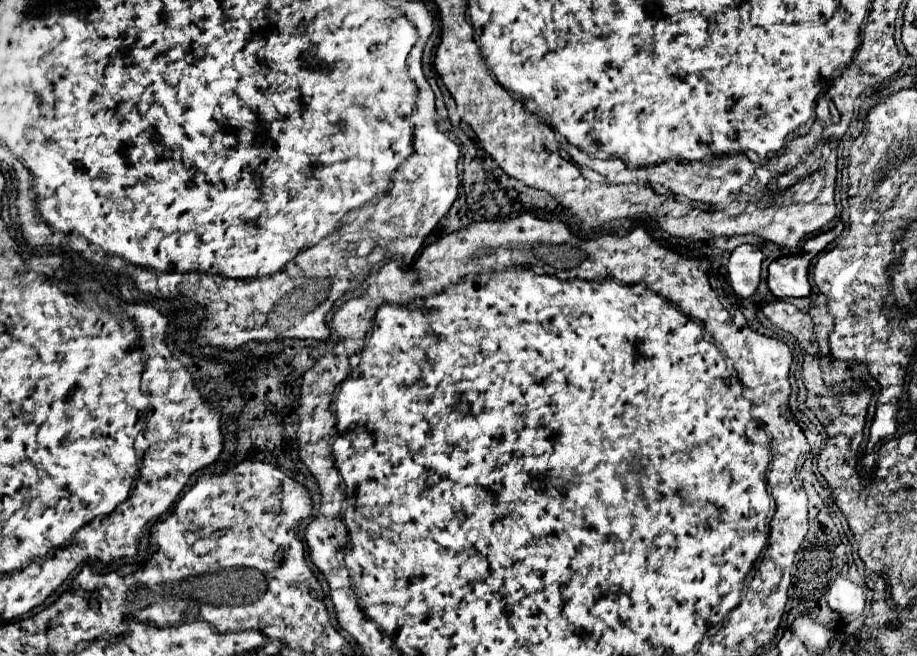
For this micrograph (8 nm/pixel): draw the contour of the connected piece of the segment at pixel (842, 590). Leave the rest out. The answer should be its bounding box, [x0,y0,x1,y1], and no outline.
[825,577,865,615]

